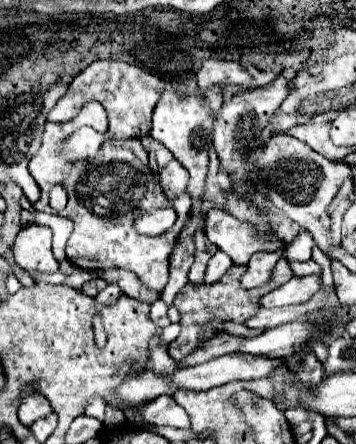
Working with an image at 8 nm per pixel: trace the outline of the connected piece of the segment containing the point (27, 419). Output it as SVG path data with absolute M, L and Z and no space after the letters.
M32 391L28 397L22 397L20 407L18 407L18 417L22 425L32 425L36 419L46 417L50 411L52 411L50 401L46 401L46 397Z

